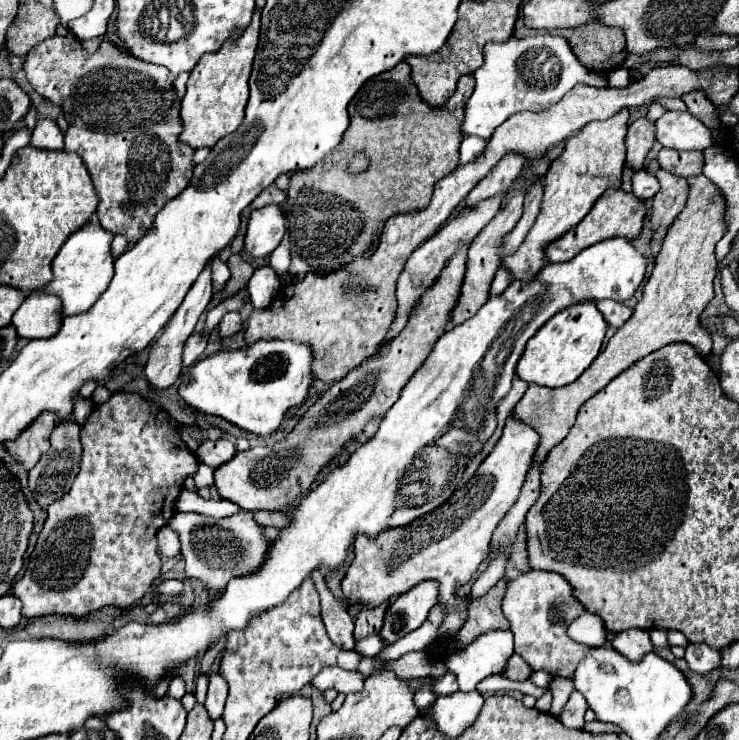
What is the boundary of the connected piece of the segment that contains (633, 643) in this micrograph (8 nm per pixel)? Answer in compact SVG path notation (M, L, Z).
M626 629L616 635L612 645L618 653L622 653L632 663L642 661L642 655L648 655L654 649L646 629Z

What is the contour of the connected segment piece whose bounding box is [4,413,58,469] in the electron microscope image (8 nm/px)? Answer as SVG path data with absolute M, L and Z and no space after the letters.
M40 413L30 429L24 429L22 435L18 435L14 441L4 443L6 449L12 453L14 459L22 461L26 469L32 469L48 449L48 439L56 425L56 419L56 413Z

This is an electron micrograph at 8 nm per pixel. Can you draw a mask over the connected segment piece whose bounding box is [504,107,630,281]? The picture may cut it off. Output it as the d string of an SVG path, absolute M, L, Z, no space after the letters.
M624 107L606 121L590 121L580 133L566 141L560 157L550 163L550 169L544 177L544 199L536 223L532 225L526 241L518 247L518 251L504 259L504 267L512 273L514 279L526 281L534 277L548 263L544 257L544 247L576 227L606 189L620 189L626 157L624 139L628 131L628 117L630 113Z

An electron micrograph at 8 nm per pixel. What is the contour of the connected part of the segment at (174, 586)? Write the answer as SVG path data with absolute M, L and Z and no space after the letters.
M160 579L156 587L158 587L158 593L176 597L176 595L180 595L180 591L182 591L182 581L176 581L176 579Z

